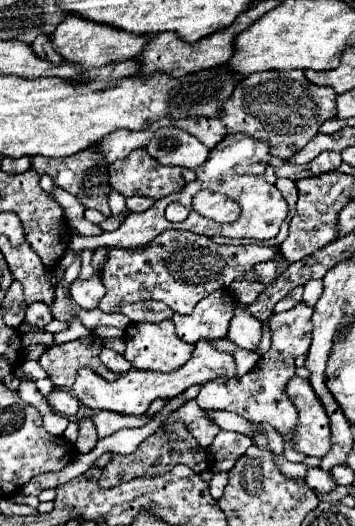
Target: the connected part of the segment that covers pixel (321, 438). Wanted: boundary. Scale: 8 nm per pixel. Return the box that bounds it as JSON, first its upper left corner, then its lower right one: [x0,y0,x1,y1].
[285,376,331,458]

